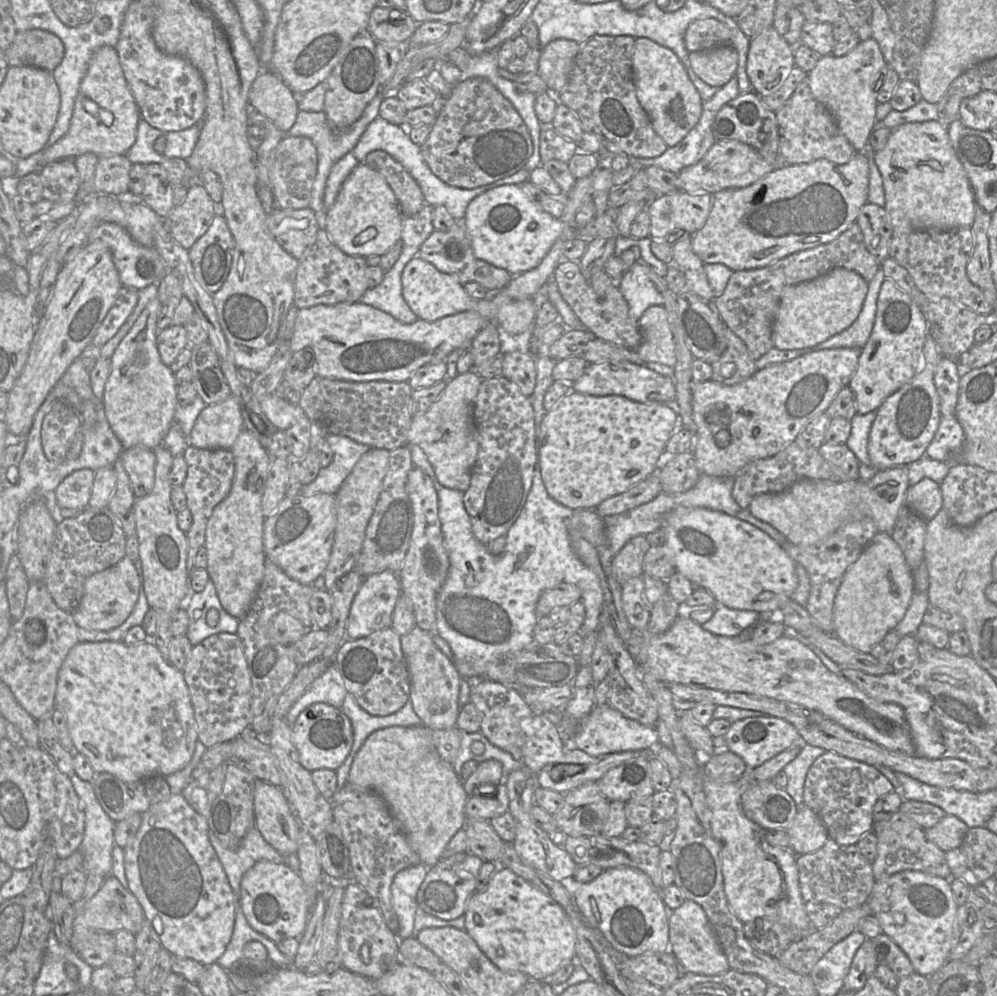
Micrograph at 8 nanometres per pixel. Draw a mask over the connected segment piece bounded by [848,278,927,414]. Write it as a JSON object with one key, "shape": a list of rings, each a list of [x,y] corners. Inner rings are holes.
{"shape":[[[886,278],[879,292],[872,333],[866,345],[861,349],[857,369],[848,385],[854,393],[858,414],[877,411],[890,395],[912,380],[922,367],[926,337],[927,320],[920,306],[892,280]]]}

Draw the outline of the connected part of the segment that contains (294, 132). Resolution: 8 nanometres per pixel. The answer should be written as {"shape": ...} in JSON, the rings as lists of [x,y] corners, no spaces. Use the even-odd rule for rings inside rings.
{"shape":[[[379,92],[371,102],[366,106],[361,117],[352,124],[348,129],[342,132],[334,132],[331,128],[326,114],[324,111],[320,112],[309,112],[309,111],[299,111],[294,125],[290,128],[285,135],[288,136],[303,136],[312,140],[317,150],[318,167],[316,177],[313,183],[311,199],[308,205],[316,216],[319,229],[325,229],[326,223],[326,212],[328,209],[324,206],[324,191],[326,186],[326,181],[332,166],[345,154],[351,152],[354,147],[359,142],[359,139],[368,128],[370,123],[379,117],[379,108],[384,100],[384,96]]]}

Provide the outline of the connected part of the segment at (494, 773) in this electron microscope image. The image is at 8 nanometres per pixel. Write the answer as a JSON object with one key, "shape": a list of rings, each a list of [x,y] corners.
{"shape":[[[494,759],[478,764],[476,771],[464,782],[469,797],[494,797],[497,786],[504,781],[502,764]]]}

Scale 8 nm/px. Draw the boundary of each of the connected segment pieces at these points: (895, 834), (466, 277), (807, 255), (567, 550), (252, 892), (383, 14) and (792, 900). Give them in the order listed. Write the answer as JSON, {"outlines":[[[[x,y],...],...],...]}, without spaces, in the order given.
{"outlines":[[[[897,811],[889,819],[874,822],[872,832],[877,837],[877,856],[872,862],[875,881],[904,870],[914,870],[947,879],[955,879],[953,871],[947,864],[945,852],[925,836],[925,829],[905,814]]],[[[460,223],[454,225],[449,231],[434,230],[420,247],[418,255],[434,265],[439,271],[456,276],[462,285],[476,282],[490,292],[499,292],[514,277],[508,271],[476,257],[467,232]]],[[[855,222],[828,244],[794,253],[764,268],[733,272],[723,295],[715,298],[713,305],[723,323],[745,343],[757,361],[774,348],[773,323],[786,287],[814,280],[834,268],[854,271],[869,283],[879,267],[866,249],[863,234]]],[[[407,444],[413,467],[426,473],[438,497],[438,516],[444,544],[448,552],[450,568],[446,581],[437,595],[435,633],[451,648],[454,660],[502,661],[506,656],[521,651],[534,642],[534,629],[538,621],[536,605],[541,594],[566,582],[578,586],[585,605],[586,618],[579,631],[585,636],[600,629],[600,614],[603,604],[603,590],[598,576],[587,567],[572,549],[568,525],[574,510],[557,503],[548,494],[542,479],[540,464],[535,465],[532,487],[526,502],[514,524],[506,534],[504,550],[500,555],[491,554],[487,546],[477,540],[472,532],[470,517],[463,503],[464,492],[442,486],[423,450],[416,444]]],[[[267,860],[257,862],[241,880],[240,905],[252,928],[277,943],[287,938],[300,938],[310,916],[308,891],[298,872],[286,863]]],[[[376,6],[369,17],[368,30],[377,41],[407,43],[417,24],[406,11]]],[[[801,745],[792,746],[762,765],[748,769],[735,782],[720,783],[704,776],[703,791],[712,813],[712,836],[720,844],[724,893],[731,912],[743,924],[756,918],[772,919],[793,931],[798,931],[799,937],[804,937],[811,931],[811,924],[801,897],[796,856],[790,848],[771,846],[766,840],[767,830],[749,820],[741,807],[743,793],[756,783],[772,781],[797,757]]]]}

